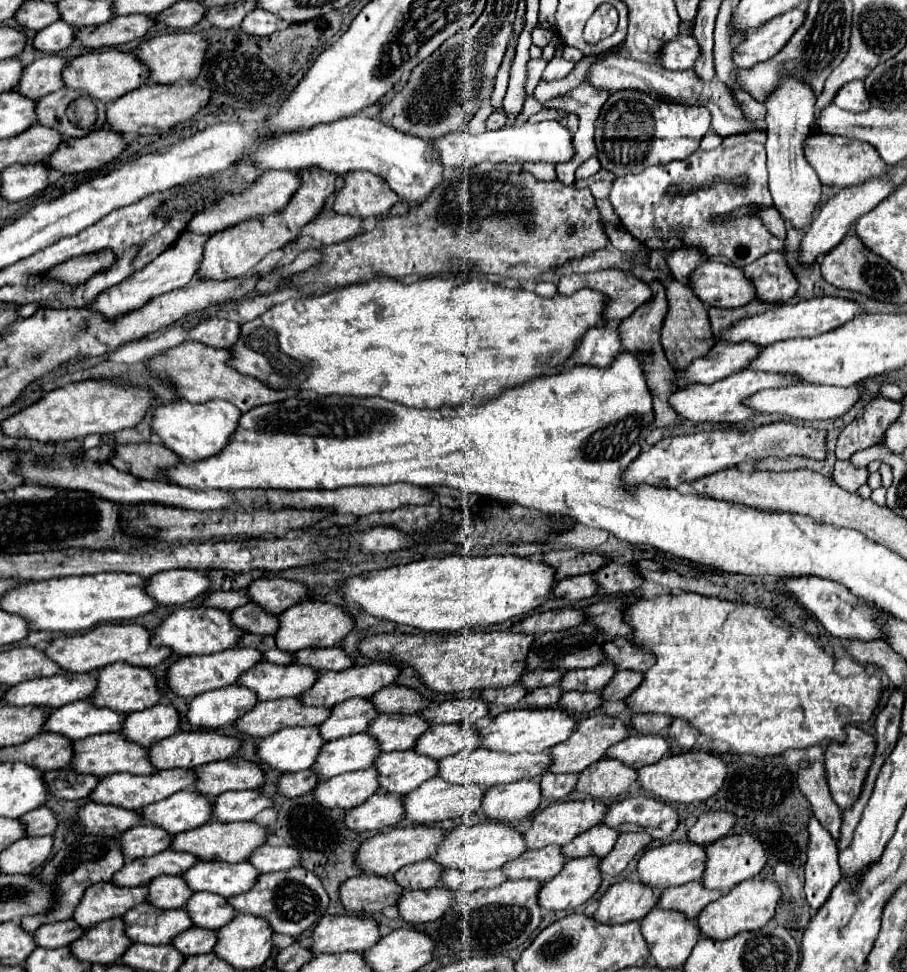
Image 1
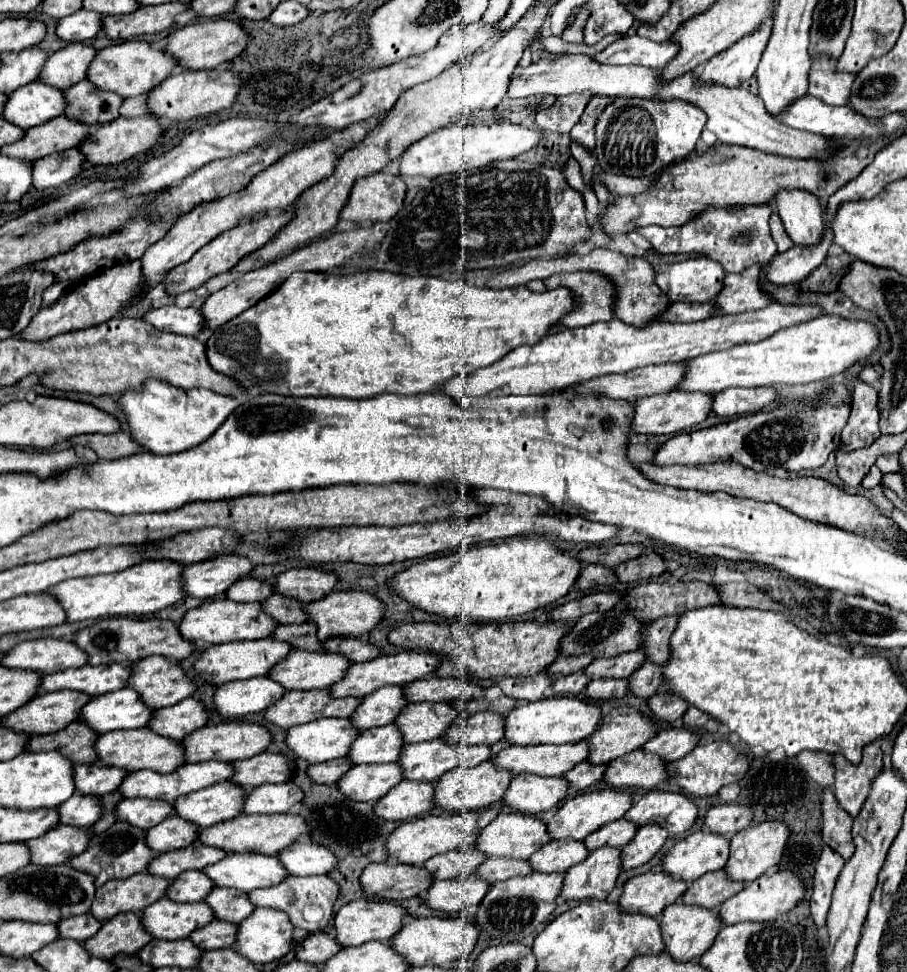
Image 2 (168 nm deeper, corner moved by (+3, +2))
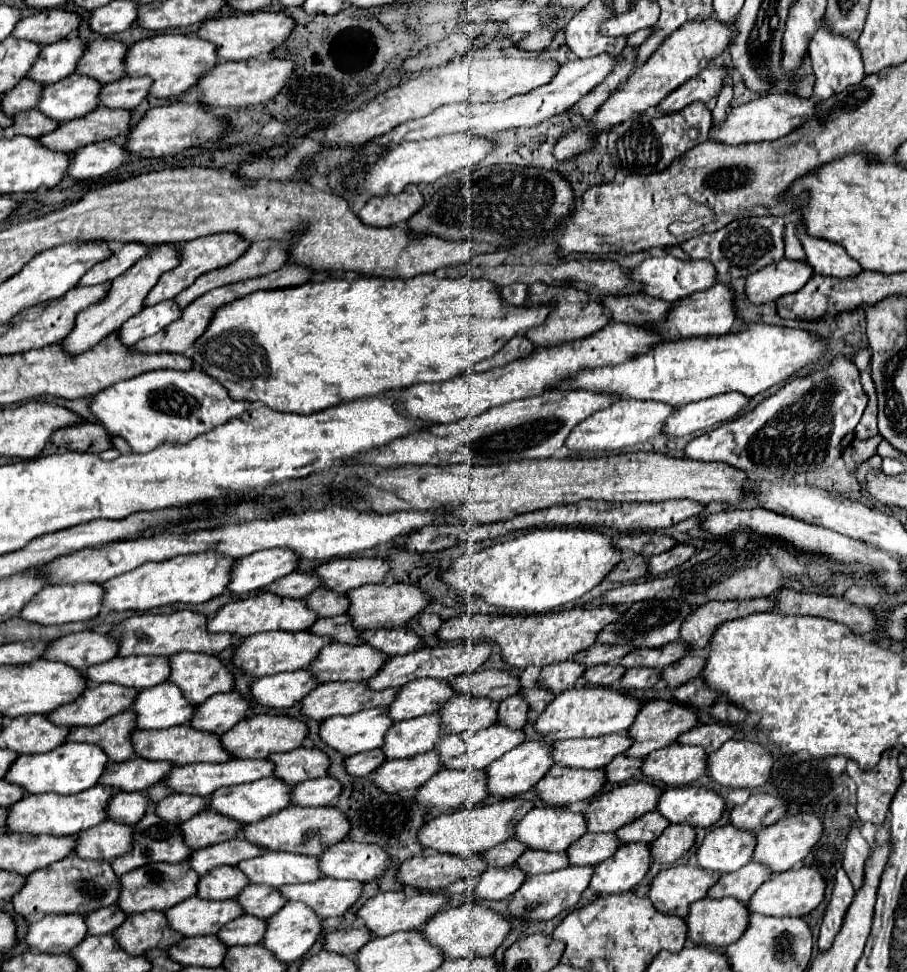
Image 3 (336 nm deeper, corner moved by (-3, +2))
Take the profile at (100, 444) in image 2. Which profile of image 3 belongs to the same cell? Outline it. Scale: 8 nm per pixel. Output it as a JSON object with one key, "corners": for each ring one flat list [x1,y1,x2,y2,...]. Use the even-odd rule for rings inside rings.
{"corners":[[82,421,66,429,58,429,50,437,50,443,80,453,102,453,112,447,106,431,98,423,88,423,88,421]]}

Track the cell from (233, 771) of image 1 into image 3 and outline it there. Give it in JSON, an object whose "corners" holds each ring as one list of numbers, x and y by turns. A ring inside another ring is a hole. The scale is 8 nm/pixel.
{"corners":[[304,747,288,751,288,753,270,755,270,761,276,763,274,775,290,785,324,777,328,775,328,767,330,767,330,759,324,751,304,749]]}

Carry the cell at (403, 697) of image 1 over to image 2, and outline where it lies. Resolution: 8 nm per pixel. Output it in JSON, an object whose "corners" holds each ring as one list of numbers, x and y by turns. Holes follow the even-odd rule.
{"corners":[[418,679,410,685,402,687,404,697,408,703,422,703,422,701,468,701,468,699,480,699,482,689,470,681,460,679]]}

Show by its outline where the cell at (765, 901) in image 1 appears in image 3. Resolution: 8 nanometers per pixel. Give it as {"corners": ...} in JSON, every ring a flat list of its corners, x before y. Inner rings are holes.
{"corners":[[800,867,800,869,790,869,784,873,776,873,770,881,766,881,752,897,752,901,748,901,748,909,752,913,762,913,762,915,774,915,774,917,786,917,786,915,794,915,794,917,804,917,810,911,814,911,826,893,826,879,820,875,818,869,810,869,810,867]]}

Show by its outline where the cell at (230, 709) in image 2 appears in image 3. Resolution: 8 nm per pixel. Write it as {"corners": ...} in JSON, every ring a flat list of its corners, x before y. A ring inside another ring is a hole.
{"corners":[[292,671,260,677,252,683,252,701,258,705,268,705,274,709,284,709,300,703,320,681,312,671]]}

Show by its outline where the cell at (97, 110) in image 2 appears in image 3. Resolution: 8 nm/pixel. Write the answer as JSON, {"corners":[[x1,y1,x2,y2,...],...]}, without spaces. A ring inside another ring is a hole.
{"corners":[[122,77,122,81,114,81,114,83,108,83,104,89,102,89,102,105,104,107,110,107,110,109,134,109,138,107,150,93,150,77]]}

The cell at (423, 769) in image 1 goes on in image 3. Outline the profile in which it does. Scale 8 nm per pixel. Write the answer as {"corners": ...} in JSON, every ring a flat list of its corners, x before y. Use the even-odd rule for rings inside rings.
{"corners":[[492,725,476,733,450,733,440,741,436,751,442,755,442,763,446,769,486,769,492,761,502,757,506,751,518,747,522,741,524,741,524,729]]}

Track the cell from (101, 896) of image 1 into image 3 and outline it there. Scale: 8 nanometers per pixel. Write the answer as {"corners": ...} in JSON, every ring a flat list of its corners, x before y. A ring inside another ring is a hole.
{"corners":[[186,861,182,863,154,863,154,865,142,865,130,873,124,873,120,877,122,881,122,893,118,899,120,909,126,913,142,913,142,911,166,911,180,901,196,895,198,875,192,873]]}

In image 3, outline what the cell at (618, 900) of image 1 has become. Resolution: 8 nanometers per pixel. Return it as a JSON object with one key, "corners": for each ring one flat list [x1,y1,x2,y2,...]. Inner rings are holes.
{"corners":[[678,865,658,873,648,897,660,913,686,917,690,905,706,897,708,889,718,883,720,877,722,873,698,869,694,865]]}

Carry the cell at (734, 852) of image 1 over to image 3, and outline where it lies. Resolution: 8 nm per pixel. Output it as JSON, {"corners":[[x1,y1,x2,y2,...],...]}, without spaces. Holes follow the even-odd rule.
{"corners":[[800,813,800,815,788,815,780,819,778,823,760,829,756,833,756,851,754,851,754,861,766,863,772,867,774,873,784,873,792,869,796,863,802,863,804,857,810,853,810,849,818,843,822,837,822,821,816,815,810,813]]}

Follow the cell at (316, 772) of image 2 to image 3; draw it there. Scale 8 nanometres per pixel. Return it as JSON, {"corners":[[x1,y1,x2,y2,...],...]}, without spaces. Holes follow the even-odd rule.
{"corners":[[382,749,364,751,364,753,358,753,354,757,348,757,346,759,346,769,352,775,364,777,364,775,370,775,374,769,378,769,378,765,382,765,384,761,386,761,386,755,384,755]]}

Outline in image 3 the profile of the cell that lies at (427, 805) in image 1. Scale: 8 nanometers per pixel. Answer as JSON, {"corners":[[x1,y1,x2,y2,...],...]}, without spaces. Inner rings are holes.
{"corners":[[524,741,518,745,514,751,504,753,500,759,496,759,486,771,488,771,488,791,490,795,500,795,500,797,516,797,520,793,526,793,532,789,544,775,546,771,554,765,552,759,552,741]]}

